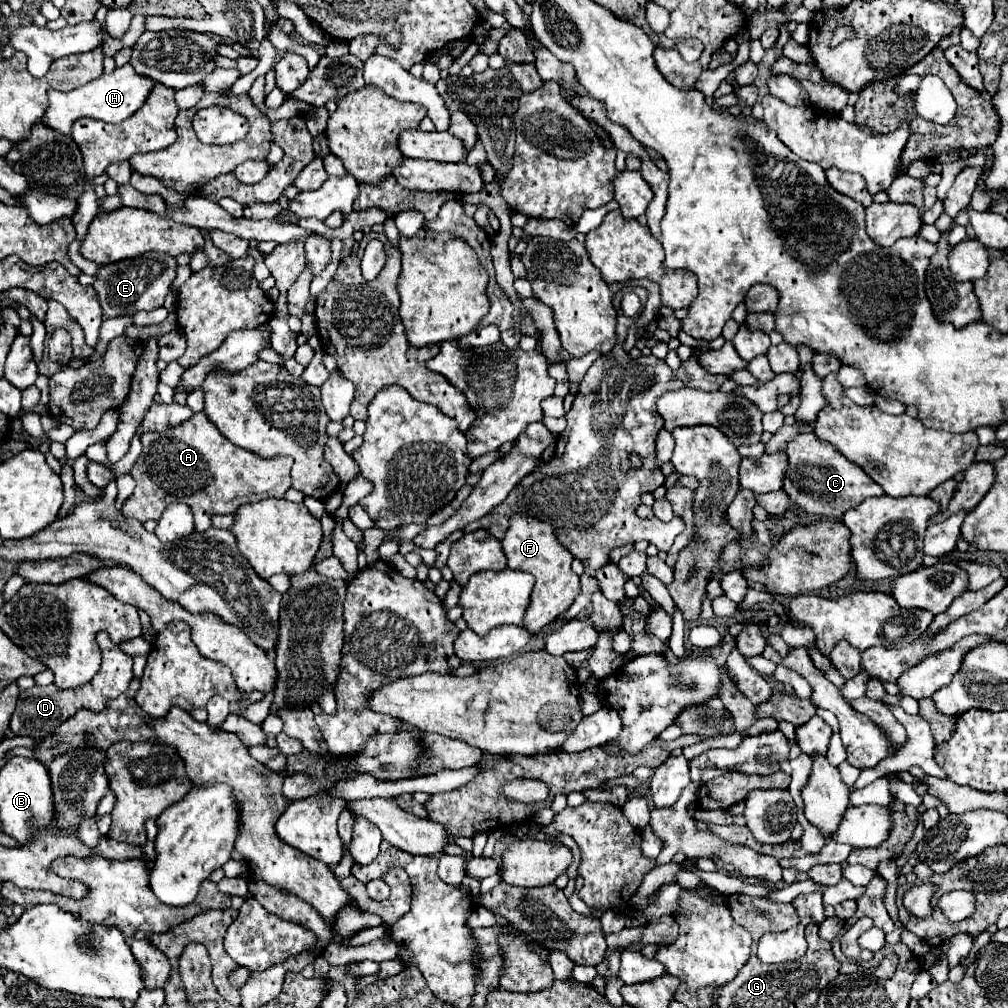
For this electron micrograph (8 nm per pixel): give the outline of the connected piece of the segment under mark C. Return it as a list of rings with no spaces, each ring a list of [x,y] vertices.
[[[813,433],[795,437],[787,447],[787,457],[789,467],[785,473],[783,489],[791,497],[791,501],[805,513],[841,519],[847,509],[857,507],[867,497],[885,495],[883,489],[875,485],[875,481],[871,481],[867,473],[863,473],[863,469],[851,465],[851,461],[847,461],[845,457],[839,457],[839,453],[831,449],[831,445],[823,445],[823,441],[819,441]]]

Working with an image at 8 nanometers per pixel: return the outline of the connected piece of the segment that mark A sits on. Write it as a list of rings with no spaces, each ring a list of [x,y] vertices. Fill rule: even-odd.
[[[195,413],[191,419],[163,433],[149,431],[141,435],[141,443],[143,451],[131,469],[137,487],[123,505],[123,515],[141,523],[149,519],[159,521],[165,507],[177,501],[191,507],[195,515],[195,531],[203,533],[209,529],[211,515],[227,515],[247,503],[267,497],[283,497],[291,487],[289,471],[293,457],[275,455],[265,459],[237,447],[225,439],[211,421],[207,421],[205,413]]]

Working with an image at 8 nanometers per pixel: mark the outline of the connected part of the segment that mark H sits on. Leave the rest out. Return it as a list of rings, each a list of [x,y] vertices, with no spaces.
[[[127,63],[119,69],[115,69],[113,73],[103,73],[99,79],[95,79],[75,91],[49,89],[47,91],[49,109],[41,117],[41,123],[63,135],[67,135],[67,131],[71,131],[71,125],[81,117],[91,117],[91,119],[99,119],[99,121],[107,121],[107,123],[121,123],[127,117],[131,117],[145,103],[153,85],[155,85],[155,81],[135,73],[135,69]]]

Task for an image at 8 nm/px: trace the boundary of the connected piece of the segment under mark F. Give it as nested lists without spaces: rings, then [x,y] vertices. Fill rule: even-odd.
[[[523,513],[511,517],[509,529],[501,545],[507,555],[509,569],[527,571],[535,577],[531,603],[525,613],[525,629],[529,633],[537,633],[539,629],[555,621],[563,611],[567,611],[575,601],[575,597],[579,595],[579,577],[571,571],[573,555],[559,543],[555,529],[549,523],[541,523],[539,519]]]

